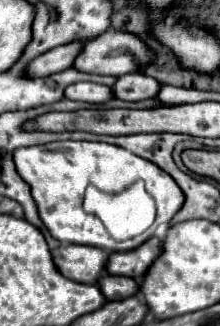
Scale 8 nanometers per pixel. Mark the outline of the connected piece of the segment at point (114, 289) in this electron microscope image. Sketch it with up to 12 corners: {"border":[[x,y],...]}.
{"border":[[103,273],[99,289],[107,301],[135,295],[137,283],[129,277]]}

